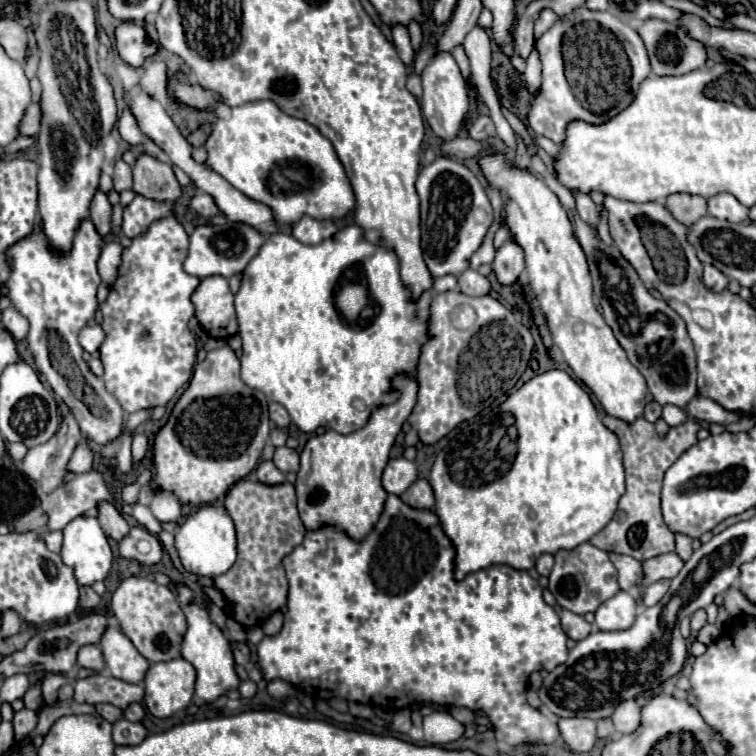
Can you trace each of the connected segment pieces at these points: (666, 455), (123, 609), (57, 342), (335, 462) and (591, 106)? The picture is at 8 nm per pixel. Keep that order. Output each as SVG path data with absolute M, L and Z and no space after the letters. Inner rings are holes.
M604 416L602 422L620 440L620 448L624 454L624 470L626 470L626 492L620 498L614 518L608 522L608 526L602 532L598 532L590 540L590 544L594 544L600 550L628 554L638 560L648 560L648 558L672 552L674 534L664 524L662 512L660 512L662 478L664 478L664 472L678 460L678 456L698 442L696 432L700 430L700 424L688 416L684 424L672 426L666 436L658 436L654 424L644 418L628 424L612 416Z
M130 576L122 580L118 590L114 592L112 612L120 624L122 634L128 636L128 640L150 664L180 658L180 648L188 630L188 622L182 606L176 600L176 592L172 592L168 586L162 586L148 578Z
M84 220L76 232L74 238L74 246L68 254L56 254L50 250L46 236L42 234L42 230L38 228L34 234L30 234L28 238L16 242L10 250L8 256L12 256L12 276L6 282L8 286L8 296L14 304L14 308L24 314L30 322L30 334L28 334L28 348L34 356L34 362L38 366L38 370L46 376L48 384L52 386L54 394L62 400L62 404L68 406L68 410L74 414L74 418L78 420L82 432L96 444L106 444L110 440L116 440L124 428L124 412L120 408L120 404L116 402L116 398L104 388L102 378L98 378L96 374L92 374L92 370L88 368L86 360L82 358L84 350L78 344L78 332L94 318L96 312L96 288L100 286L100 276L96 270L96 262L100 256L100 250L104 246L102 236L94 230L94 224L90 220Z
M414 374L396 376L392 384L400 390L400 398L394 404L374 410L364 428L350 434L328 430L306 442L304 452L300 454L300 470L296 480L298 510L306 530L318 530L330 524L346 530L352 540L364 540L380 518L388 496L380 482L382 470L388 462L394 438L416 404L418 392Z
M578 8L570 16L560 18L538 40L536 48L542 60L542 88L530 108L528 124L536 134L550 138L558 146L566 140L564 130L572 120L596 126L608 122L632 104L640 82L650 76L650 60L646 58L648 52L642 38L610 12ZM584 110L588 112L586 118Z

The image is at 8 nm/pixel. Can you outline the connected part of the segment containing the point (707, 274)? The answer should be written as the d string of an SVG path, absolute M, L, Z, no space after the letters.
M706 264L704 266L704 284L712 290L724 290L728 286L728 276L722 274L716 266Z

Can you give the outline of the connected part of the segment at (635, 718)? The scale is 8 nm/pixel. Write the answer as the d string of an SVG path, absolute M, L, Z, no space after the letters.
M624 700L612 714L612 722L620 734L632 734L640 726L640 706L634 700Z

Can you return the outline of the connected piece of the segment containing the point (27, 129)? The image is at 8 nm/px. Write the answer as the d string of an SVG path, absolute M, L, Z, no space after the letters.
M32 102L30 108L26 110L22 124L20 124L20 134L22 136L36 136L38 130L40 130L40 118L42 118L40 102Z

